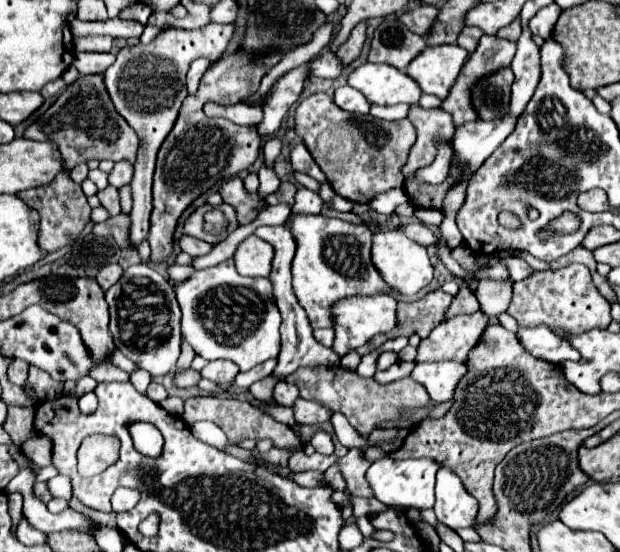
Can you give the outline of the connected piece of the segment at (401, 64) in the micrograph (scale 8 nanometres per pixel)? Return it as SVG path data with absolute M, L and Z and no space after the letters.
M393 18L393 22L385 20L377 26L377 32L371 42L369 62L383 62L399 70L405 70L409 62L425 48L427 42L423 36L417 36L397 18Z

